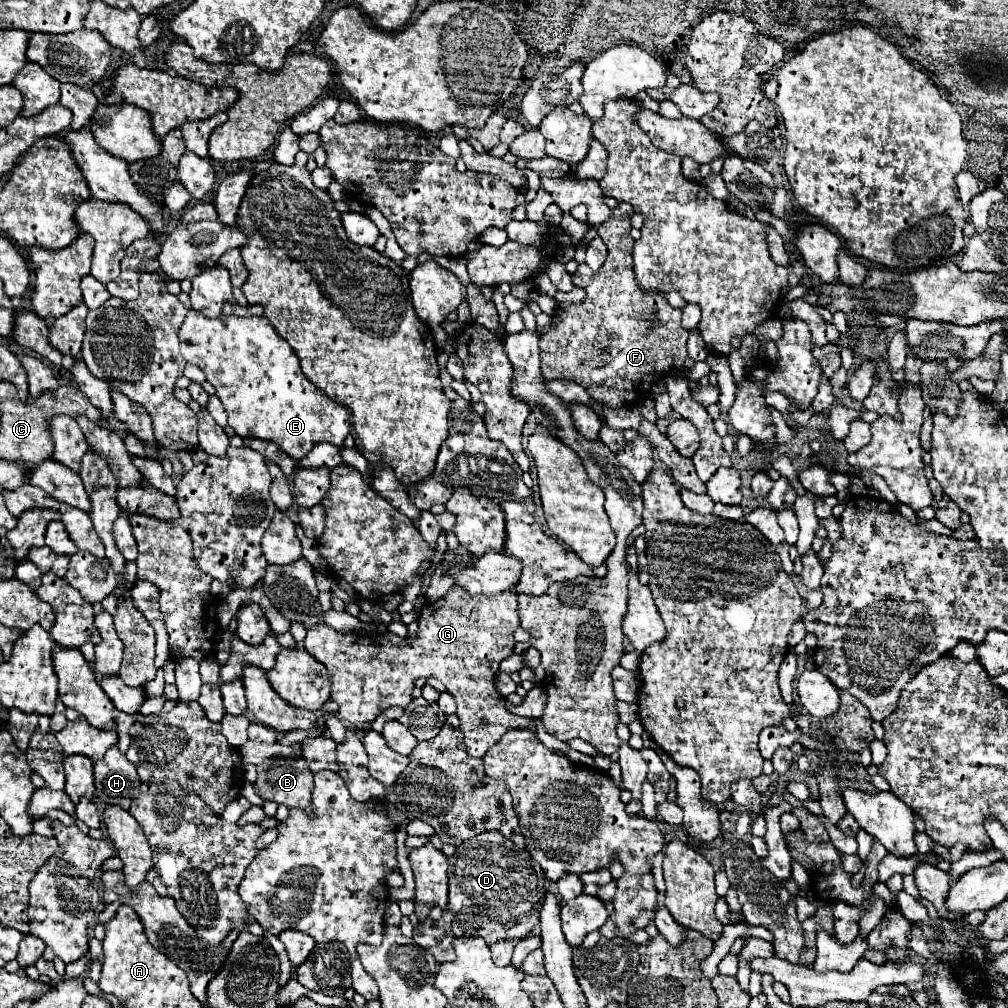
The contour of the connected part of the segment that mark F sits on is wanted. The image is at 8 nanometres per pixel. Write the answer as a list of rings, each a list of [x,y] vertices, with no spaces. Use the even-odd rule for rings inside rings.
[[[621,202],[611,210],[611,216],[597,226],[599,236],[609,248],[607,260],[597,272],[591,272],[585,264],[579,264],[573,274],[573,284],[583,286],[587,290],[587,298],[579,304],[559,304],[553,314],[553,328],[541,336],[541,372],[547,380],[573,380],[583,386],[589,396],[601,406],[623,408],[623,406],[639,406],[643,404],[653,384],[667,374],[689,374],[695,360],[687,354],[687,330],[681,330],[681,310],[669,306],[665,294],[645,294],[641,286],[637,286],[633,264],[631,264],[631,216],[635,214],[633,206]]]

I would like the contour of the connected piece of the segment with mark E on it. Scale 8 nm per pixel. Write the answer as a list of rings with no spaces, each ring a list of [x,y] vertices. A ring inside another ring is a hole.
[[[189,310],[185,322],[179,328],[181,340],[181,354],[189,364],[199,366],[207,380],[215,386],[215,394],[221,398],[227,414],[229,426],[241,438],[263,438],[277,444],[283,452],[291,458],[303,458],[311,446],[319,442],[329,442],[333,446],[343,448],[343,442],[351,430],[351,418],[345,406],[333,402],[319,390],[301,370],[299,358],[293,354],[293,348],[275,332],[265,316],[219,316],[219,318],[205,318],[195,310]]]

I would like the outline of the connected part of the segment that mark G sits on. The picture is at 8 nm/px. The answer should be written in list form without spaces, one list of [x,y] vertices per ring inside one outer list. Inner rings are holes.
[[[453,586],[443,598],[421,608],[415,640],[403,640],[395,634],[343,634],[327,624],[317,624],[307,632],[303,646],[329,670],[333,686],[331,700],[339,704],[339,716],[355,726],[373,722],[389,706],[405,708],[411,702],[413,682],[417,678],[435,676],[457,702],[467,754],[483,758],[509,730],[527,728],[537,734],[533,726],[535,718],[509,712],[505,706],[507,700],[497,692],[493,680],[499,662],[513,654],[513,632],[519,624],[519,602],[515,592],[505,590],[495,596],[471,596],[459,586]]]

